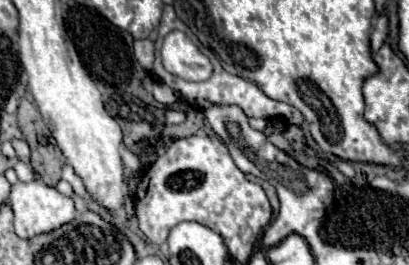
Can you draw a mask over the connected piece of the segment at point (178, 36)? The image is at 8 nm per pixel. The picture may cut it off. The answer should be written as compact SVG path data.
M172 31L164 37L160 55L166 71L180 79L204 81L212 75L210 59L202 55L198 47L182 31Z

